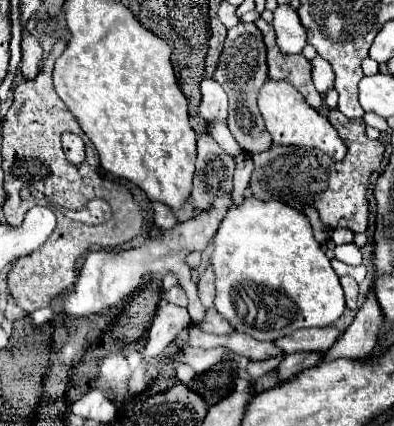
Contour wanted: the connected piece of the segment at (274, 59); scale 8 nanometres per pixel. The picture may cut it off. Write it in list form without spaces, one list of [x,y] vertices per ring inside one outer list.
[[[257,19],[255,25],[263,33],[263,41],[267,45],[267,63],[269,63],[269,77],[277,81],[287,81],[291,83],[313,109],[321,109],[323,99],[319,91],[315,89],[311,81],[311,61],[305,59],[303,55],[285,55],[275,43],[275,31],[273,25],[267,23],[265,19]]]

